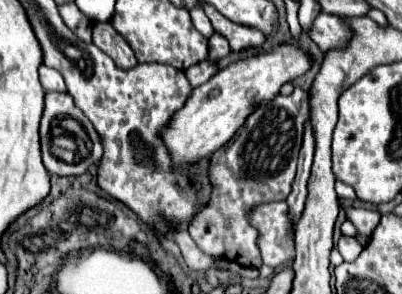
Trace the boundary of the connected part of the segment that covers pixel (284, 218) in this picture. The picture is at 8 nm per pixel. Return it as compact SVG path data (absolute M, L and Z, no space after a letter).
M284 201L258 205L252 213L252 225L260 231L260 253L266 265L278 269L294 257L288 205Z

